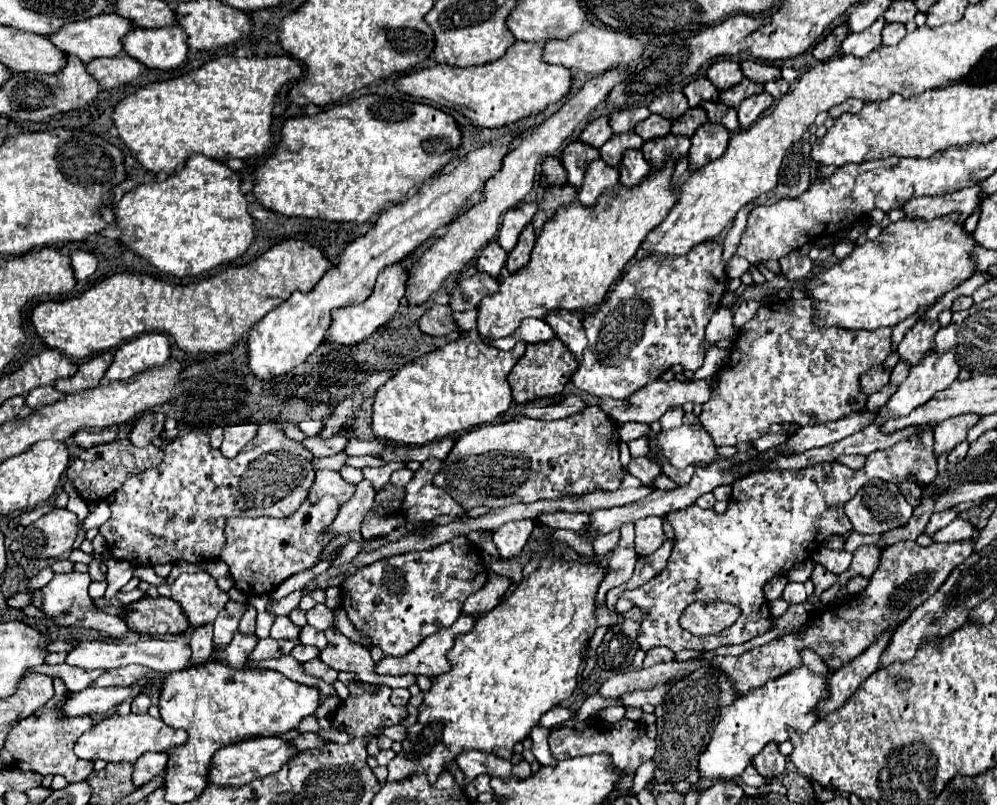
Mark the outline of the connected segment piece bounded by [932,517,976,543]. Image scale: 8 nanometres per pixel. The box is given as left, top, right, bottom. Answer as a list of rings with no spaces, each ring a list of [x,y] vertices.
[[[954,519],[946,529],[940,529],[938,533],[934,533],[934,541],[964,541],[964,539],[972,539],[976,533],[976,527],[970,521],[964,519]]]

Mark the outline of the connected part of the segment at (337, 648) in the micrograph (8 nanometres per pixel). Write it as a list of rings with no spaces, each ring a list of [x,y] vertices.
[[[328,628],[324,631],[328,645],[320,653],[319,658],[330,665],[336,671],[348,671],[358,675],[364,683],[376,683],[376,685],[388,685],[388,687],[410,687],[414,685],[414,675],[378,675],[374,673],[374,661],[371,658],[369,649],[356,643],[352,643],[346,636],[335,628]]]

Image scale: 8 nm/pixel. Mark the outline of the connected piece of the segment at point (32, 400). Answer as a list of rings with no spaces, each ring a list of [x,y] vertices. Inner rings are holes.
[[[46,385],[46,387],[36,387],[32,389],[28,395],[26,395],[26,405],[30,409],[38,409],[42,405],[52,405],[56,401],[62,399],[62,393],[56,391],[52,385]]]

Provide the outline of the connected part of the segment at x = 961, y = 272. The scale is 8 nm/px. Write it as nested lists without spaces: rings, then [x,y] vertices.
[[[950,213],[950,215],[944,215],[944,217],[932,219],[932,221],[906,221],[906,219],[900,219],[898,223],[890,223],[890,225],[884,229],[884,232],[881,232],[878,239],[866,241],[864,245],[856,245],[854,251],[852,251],[852,255],[846,257],[842,263],[836,263],[836,265],[832,265],[830,269],[824,269],[824,271],[820,271],[818,275],[814,275],[814,277],[808,281],[806,289],[808,289],[808,295],[818,301],[818,305],[816,305],[816,319],[814,319],[816,325],[818,325],[818,327],[836,325],[836,327],[846,327],[846,329],[868,329],[868,331],[874,331],[874,329],[880,329],[880,327],[894,327],[894,325],[898,325],[900,321],[904,321],[906,317],[914,315],[920,307],[932,307],[946,291],[950,291],[950,289],[958,287],[962,281],[970,279],[970,277],[976,273],[976,263],[974,263],[974,259],[972,259],[972,251],[978,249],[980,245],[974,241],[974,235],[970,235],[970,233],[964,229],[964,225],[958,221],[958,217],[960,217],[958,213]]]

